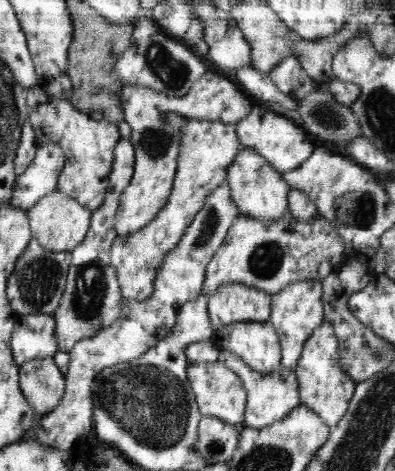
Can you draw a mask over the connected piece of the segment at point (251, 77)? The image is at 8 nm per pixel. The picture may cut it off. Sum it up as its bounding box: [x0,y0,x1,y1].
[235,66,297,110]

